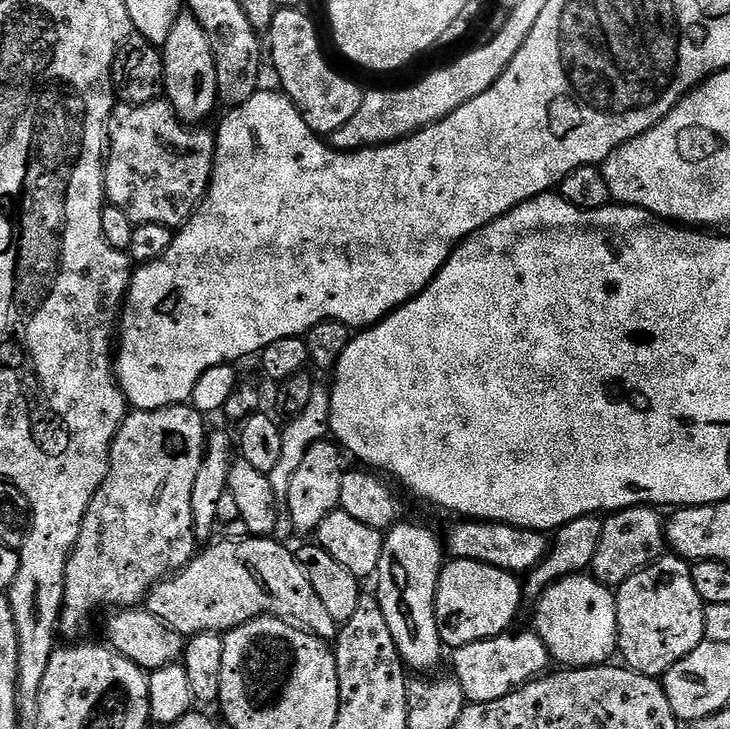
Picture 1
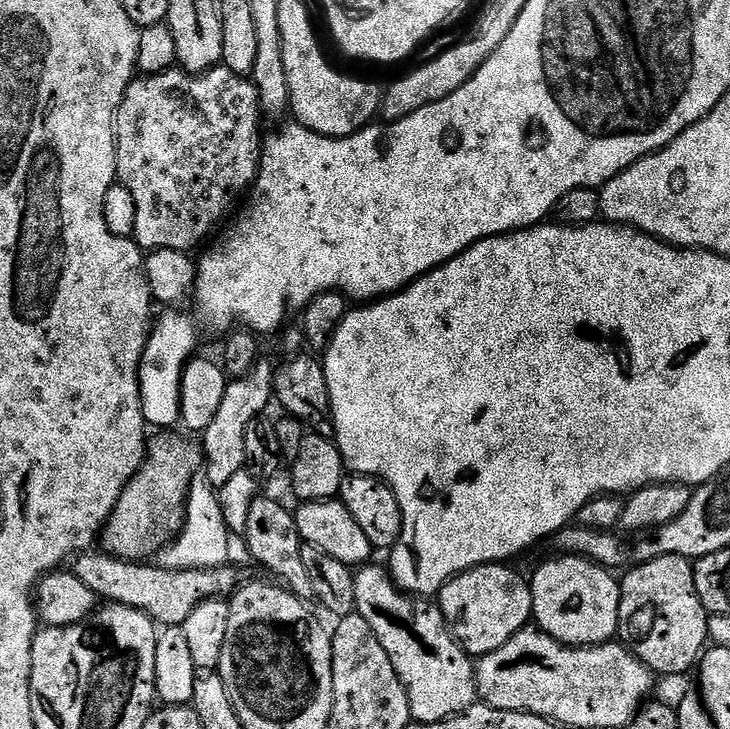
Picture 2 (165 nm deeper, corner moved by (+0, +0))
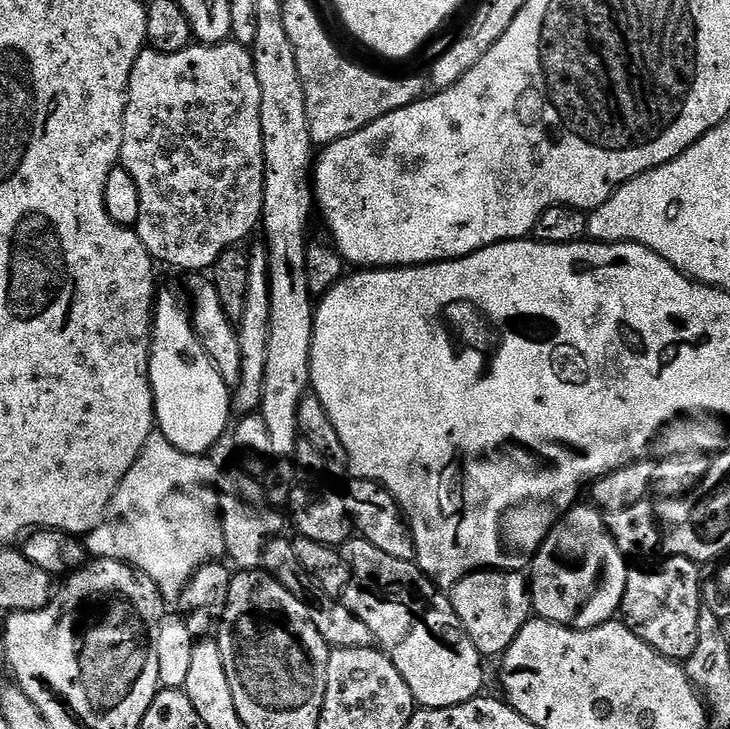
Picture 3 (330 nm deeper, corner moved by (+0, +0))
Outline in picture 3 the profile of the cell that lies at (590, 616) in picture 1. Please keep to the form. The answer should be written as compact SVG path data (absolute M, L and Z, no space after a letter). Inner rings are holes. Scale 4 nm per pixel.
M577 503L550 529L542 546L536 551L536 557L532 559L530 591L535 615L541 620L565 624L567 628L593 628L608 623L620 611L629 567L629 561L618 550L610 534L605 513L591 503Z

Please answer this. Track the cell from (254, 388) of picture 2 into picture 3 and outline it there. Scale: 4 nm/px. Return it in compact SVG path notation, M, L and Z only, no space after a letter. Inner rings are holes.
M259 242L248 252L250 278L246 286L246 306L238 321L236 334L241 347L241 377L231 393L232 406L237 413L252 414L262 402L262 378L266 378L266 342L270 342L270 278L268 277L268 246Z

